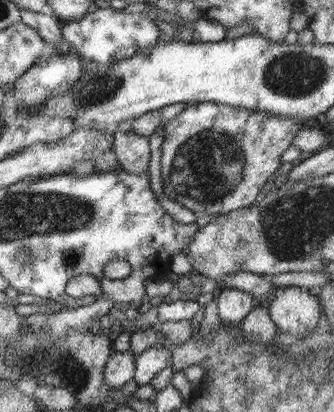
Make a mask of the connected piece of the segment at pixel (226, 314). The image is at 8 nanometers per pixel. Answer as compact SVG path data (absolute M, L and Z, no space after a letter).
M220 288L215 297L219 317L224 323L240 324L258 303L251 294L234 288Z

